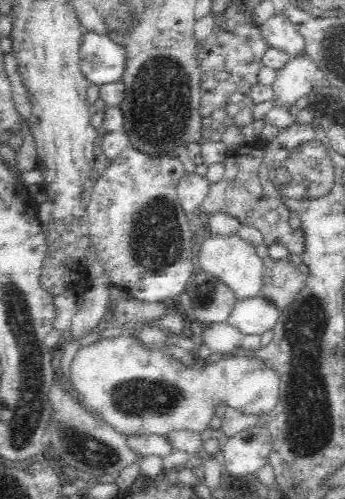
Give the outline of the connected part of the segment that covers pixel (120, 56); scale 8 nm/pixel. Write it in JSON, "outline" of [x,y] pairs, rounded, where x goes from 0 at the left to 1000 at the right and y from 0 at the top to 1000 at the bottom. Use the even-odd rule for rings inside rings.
{"outline":[[[252,64],[229,100],[235,140],[261,168],[351,162],[368,124],[368,98],[333,88],[325,74]]]}

